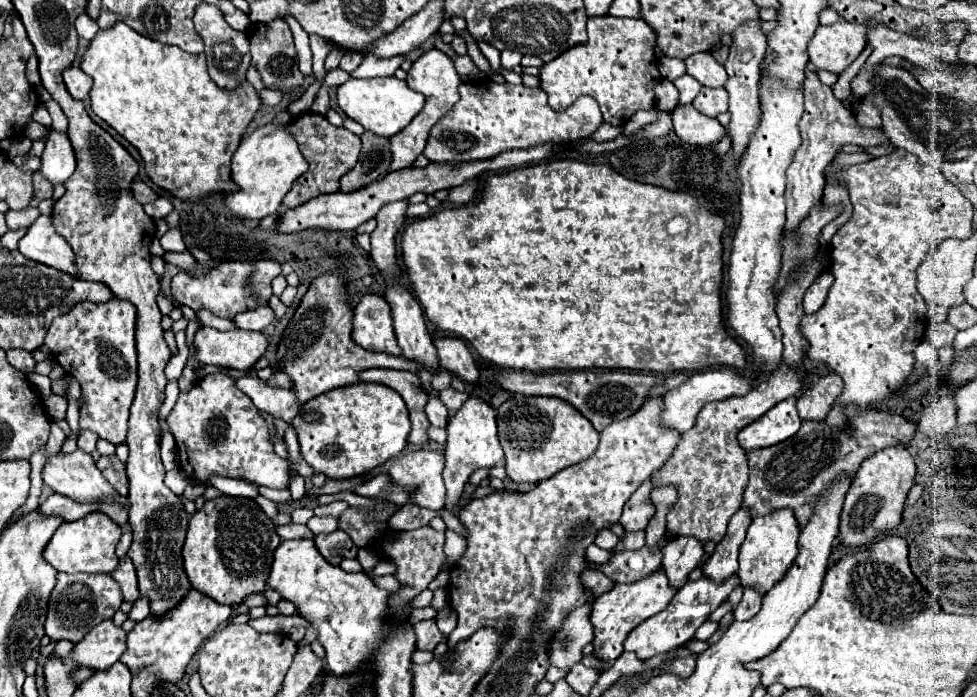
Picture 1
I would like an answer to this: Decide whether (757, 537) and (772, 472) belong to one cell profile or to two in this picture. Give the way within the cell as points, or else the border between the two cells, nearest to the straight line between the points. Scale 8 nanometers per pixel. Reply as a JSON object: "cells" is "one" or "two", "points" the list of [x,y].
{"cells":"two","points":[[751,519],[771,514],[782,508],[790,508],[790,510],[793,510],[793,515],[796,516],[798,526],[801,529]]}

